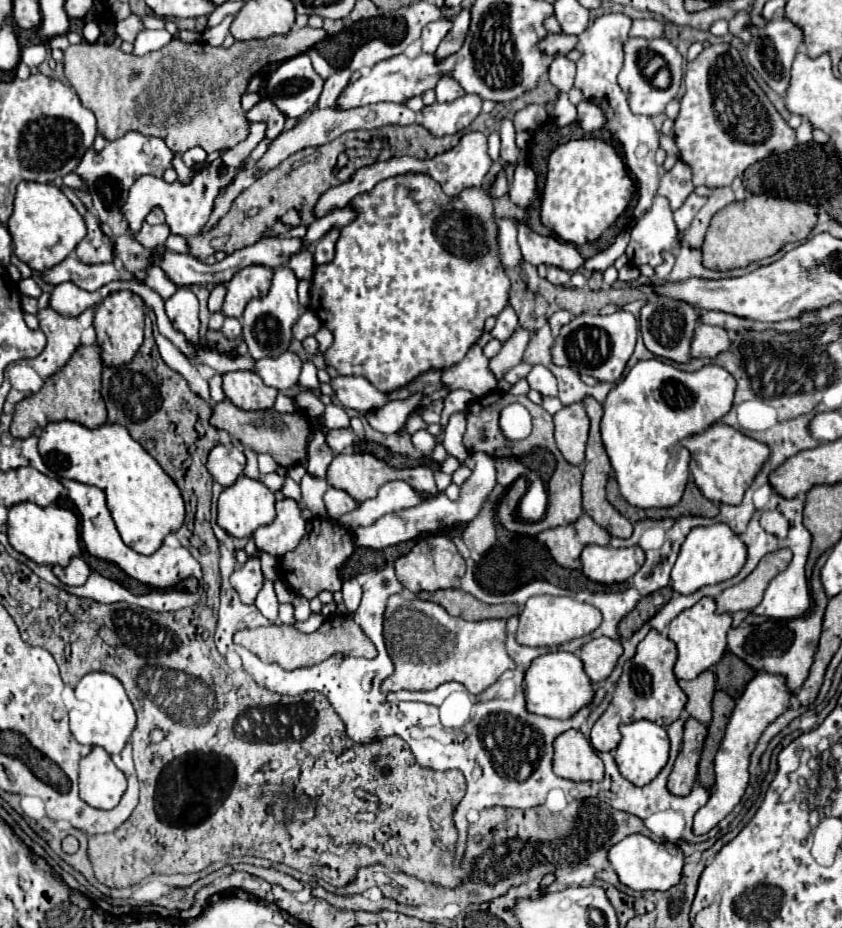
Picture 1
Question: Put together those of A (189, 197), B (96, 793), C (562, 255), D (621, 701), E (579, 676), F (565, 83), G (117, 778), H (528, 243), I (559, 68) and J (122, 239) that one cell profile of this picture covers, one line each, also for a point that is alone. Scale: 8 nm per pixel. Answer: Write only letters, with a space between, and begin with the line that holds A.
A
B G
C H
D
E
F I
J

